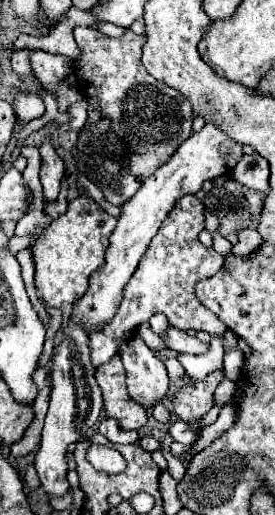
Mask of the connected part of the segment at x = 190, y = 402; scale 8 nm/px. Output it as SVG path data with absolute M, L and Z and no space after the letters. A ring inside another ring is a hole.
M222 370L212 372L202 382L188 382L176 396L174 396L174 414L188 422L194 432L200 432L200 428L194 426L196 420L200 420L202 414L206 414L212 408L212 394L216 386L222 382Z

